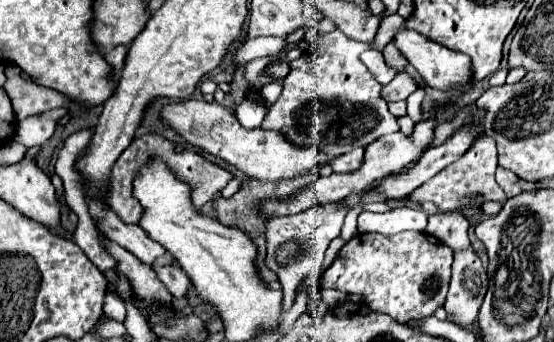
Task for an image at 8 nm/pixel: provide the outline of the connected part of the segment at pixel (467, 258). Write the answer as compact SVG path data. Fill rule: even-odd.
M473 248L455 252L455 262L451 266L451 286L443 306L455 324L477 320L477 312L487 292L487 282L485 268Z

